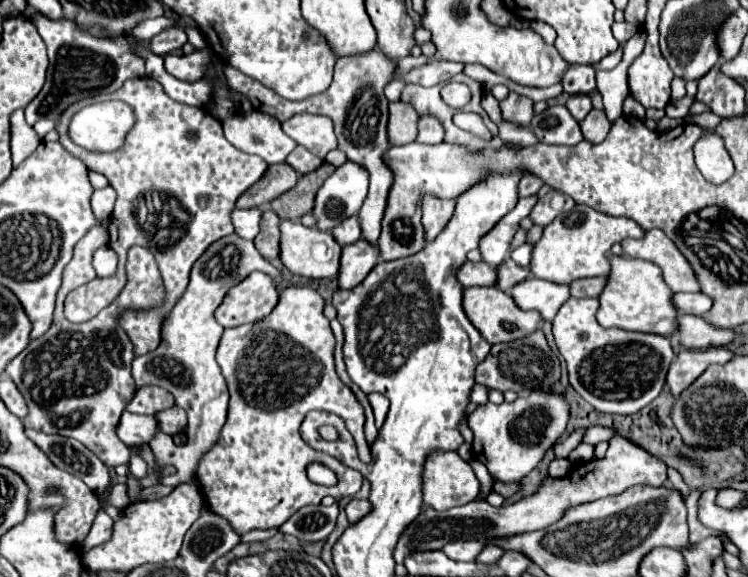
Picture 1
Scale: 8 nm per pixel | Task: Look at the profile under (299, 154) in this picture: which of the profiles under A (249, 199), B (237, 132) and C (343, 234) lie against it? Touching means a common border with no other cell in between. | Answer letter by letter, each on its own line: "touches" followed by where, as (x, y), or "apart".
A: touches (293, 168)
B: touches (290, 153)
C: apart

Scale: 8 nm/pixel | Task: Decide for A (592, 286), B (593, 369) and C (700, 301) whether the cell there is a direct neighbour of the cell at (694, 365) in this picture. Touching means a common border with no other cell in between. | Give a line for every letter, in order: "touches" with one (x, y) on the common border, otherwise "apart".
A: apart
B: touches (669, 367)
C: apart

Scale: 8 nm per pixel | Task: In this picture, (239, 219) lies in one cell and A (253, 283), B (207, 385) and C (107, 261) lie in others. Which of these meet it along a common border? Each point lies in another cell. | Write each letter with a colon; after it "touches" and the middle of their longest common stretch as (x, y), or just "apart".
A: apart
B: touches (243, 237)
C: apart

